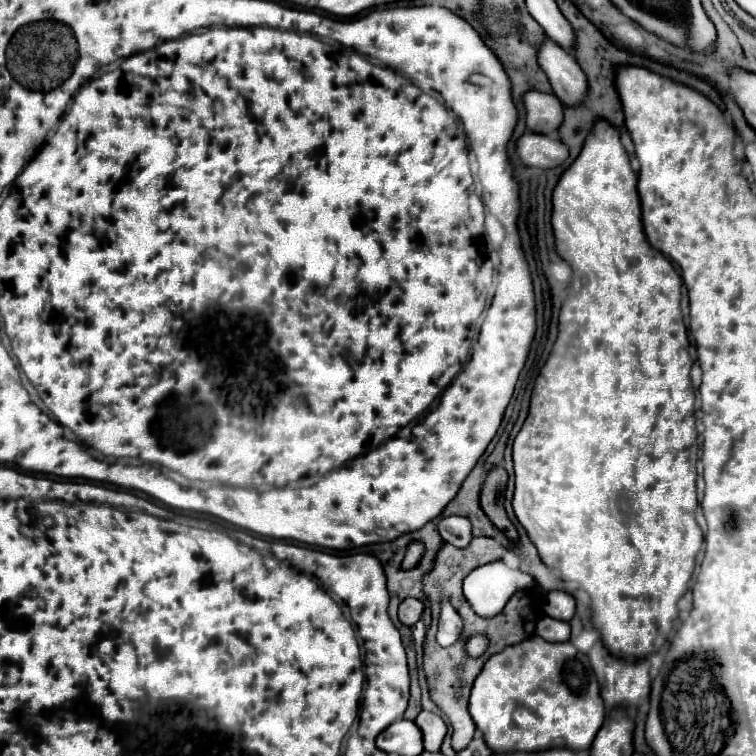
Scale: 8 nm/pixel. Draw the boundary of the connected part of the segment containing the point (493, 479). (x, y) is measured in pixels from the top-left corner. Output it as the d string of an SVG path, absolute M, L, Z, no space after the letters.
M494 466L490 468L484 486L482 486L482 494L480 494L480 504L484 514L490 518L490 522L500 528L510 540L518 540L518 532L516 526L510 522L510 518L506 516L504 510L504 490L506 490L506 480L508 474L502 466Z

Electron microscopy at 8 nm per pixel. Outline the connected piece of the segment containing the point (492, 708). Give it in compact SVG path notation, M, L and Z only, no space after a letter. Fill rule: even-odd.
M532 636L520 644L506 646L502 652L486 660L472 686L470 716L494 752L540 752L562 746L572 750L586 750L604 724L606 708L602 704L598 680L584 652L580 652L570 642L552 644L540 636Z

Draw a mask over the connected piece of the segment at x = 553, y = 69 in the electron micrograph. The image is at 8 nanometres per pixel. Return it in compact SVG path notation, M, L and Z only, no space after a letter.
M546 38L538 48L538 66L546 72L550 86L562 104L576 106L582 102L588 84L582 68L578 68L578 62L570 52Z

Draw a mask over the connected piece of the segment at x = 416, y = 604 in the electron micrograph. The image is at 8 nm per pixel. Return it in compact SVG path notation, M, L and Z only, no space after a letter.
M406 598L406 600L400 604L400 608L398 608L398 618L400 618L402 624L414 626L414 624L418 622L422 610L424 610L424 604L422 604L420 600L416 600L416 598Z

